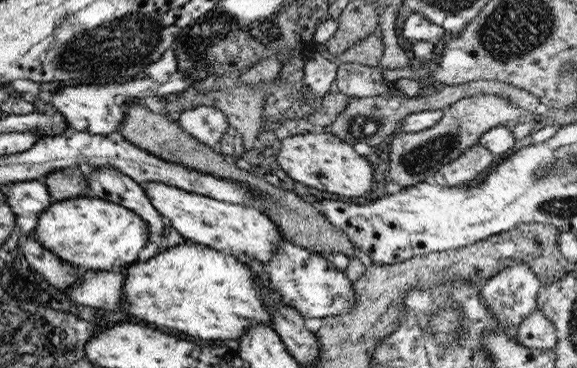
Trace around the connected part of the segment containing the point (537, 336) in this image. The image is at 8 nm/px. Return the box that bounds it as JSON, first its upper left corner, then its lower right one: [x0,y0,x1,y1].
[517,308,557,350]

